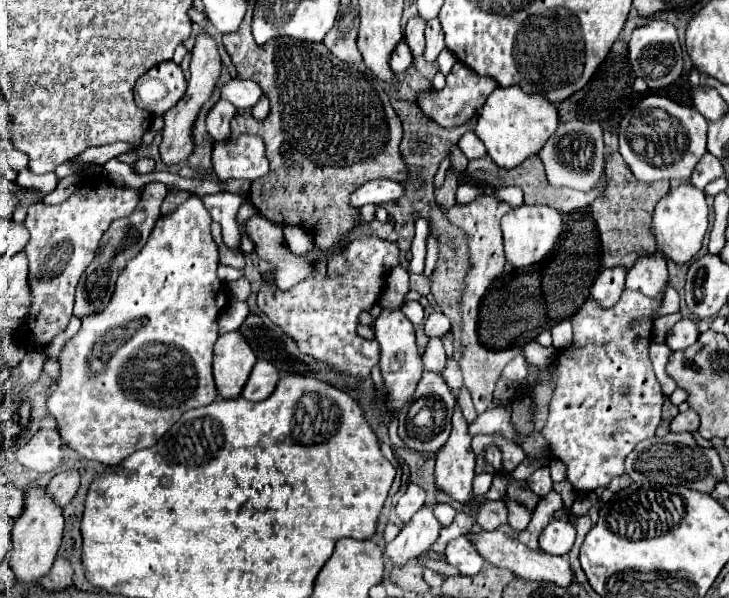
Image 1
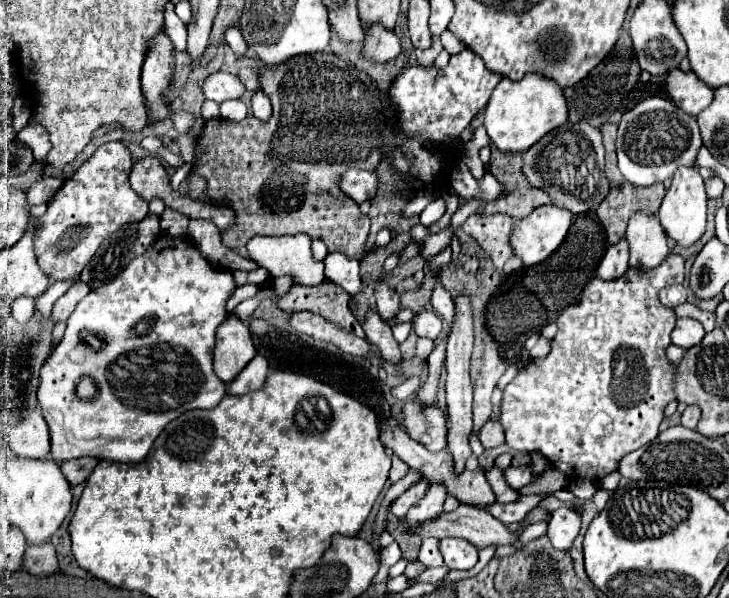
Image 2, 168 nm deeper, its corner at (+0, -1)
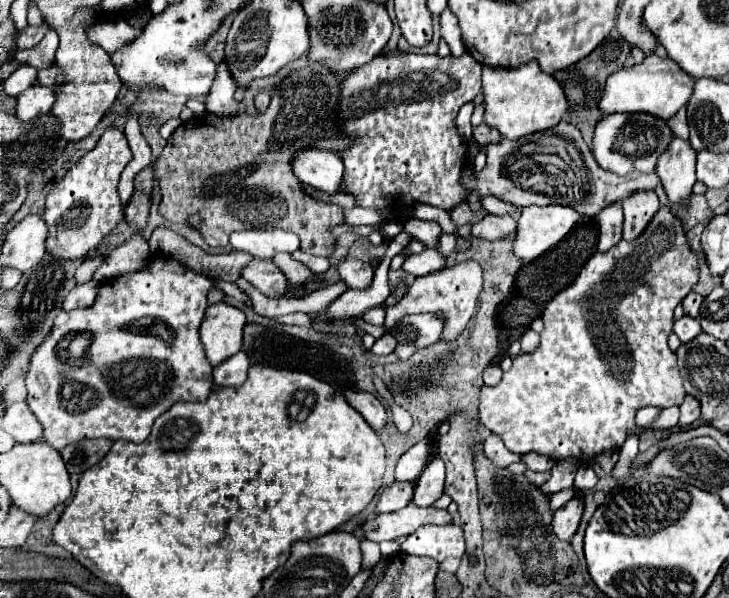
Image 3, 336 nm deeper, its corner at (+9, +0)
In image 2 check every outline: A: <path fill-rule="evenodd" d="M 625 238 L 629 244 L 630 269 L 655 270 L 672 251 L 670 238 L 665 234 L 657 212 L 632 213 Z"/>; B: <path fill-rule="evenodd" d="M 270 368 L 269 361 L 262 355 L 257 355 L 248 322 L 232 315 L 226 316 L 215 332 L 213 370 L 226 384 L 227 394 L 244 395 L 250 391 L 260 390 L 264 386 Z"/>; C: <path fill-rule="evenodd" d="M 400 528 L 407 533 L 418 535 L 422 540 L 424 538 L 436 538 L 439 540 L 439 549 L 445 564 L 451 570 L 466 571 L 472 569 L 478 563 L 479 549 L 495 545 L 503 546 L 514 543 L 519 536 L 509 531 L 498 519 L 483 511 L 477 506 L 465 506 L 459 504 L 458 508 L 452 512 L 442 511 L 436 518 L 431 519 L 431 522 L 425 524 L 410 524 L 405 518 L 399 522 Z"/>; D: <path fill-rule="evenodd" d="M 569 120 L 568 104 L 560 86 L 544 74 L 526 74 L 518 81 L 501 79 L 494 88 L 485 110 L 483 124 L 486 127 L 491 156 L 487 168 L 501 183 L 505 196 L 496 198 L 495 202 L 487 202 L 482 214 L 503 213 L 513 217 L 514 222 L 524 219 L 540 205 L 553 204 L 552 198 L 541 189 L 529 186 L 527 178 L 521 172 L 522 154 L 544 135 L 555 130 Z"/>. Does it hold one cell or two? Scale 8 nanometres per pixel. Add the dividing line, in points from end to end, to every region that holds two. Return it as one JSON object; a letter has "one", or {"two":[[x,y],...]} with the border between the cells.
{"A":"one","B":{"two":[[256,354],[240,370],[226,384]]},"C":{"two":[[439,540],[443,536],[457,536],[465,538],[478,549]]},"D":{"two":[[491,143],[502,151],[520,152]]}}

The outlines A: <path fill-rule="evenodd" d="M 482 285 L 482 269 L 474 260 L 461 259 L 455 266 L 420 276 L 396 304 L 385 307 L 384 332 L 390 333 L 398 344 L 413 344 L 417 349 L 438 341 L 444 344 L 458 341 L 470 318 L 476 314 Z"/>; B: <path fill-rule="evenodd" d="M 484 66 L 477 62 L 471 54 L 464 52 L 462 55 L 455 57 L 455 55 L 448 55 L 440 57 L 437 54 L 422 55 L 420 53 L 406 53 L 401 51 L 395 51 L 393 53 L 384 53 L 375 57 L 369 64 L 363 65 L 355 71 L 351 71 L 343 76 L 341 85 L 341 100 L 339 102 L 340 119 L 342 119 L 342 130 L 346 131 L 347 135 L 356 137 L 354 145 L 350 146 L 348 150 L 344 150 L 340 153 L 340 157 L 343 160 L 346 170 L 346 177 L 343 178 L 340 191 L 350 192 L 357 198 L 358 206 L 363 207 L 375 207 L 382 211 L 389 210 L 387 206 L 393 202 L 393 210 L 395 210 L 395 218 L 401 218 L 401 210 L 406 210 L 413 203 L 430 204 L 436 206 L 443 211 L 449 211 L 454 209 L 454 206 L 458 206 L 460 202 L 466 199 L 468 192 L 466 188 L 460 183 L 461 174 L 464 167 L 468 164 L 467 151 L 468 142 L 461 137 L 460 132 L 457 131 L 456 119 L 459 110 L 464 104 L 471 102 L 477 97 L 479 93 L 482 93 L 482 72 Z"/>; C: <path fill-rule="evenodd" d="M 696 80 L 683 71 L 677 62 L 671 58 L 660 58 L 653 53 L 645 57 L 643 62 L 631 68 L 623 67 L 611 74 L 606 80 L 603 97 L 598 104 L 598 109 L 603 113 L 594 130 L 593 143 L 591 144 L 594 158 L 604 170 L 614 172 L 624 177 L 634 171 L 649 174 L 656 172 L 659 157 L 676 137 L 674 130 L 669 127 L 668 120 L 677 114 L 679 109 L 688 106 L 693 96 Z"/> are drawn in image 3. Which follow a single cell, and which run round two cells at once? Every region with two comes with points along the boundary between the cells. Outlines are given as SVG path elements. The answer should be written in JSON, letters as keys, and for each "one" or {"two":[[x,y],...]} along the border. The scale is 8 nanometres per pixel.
{"A":{"two":[[390,332],[389,329],[405,314],[433,312],[443,324],[439,334],[440,340]]},"B":"one","C":{"two":[[603,114],[616,111],[648,111],[667,120]]}}

